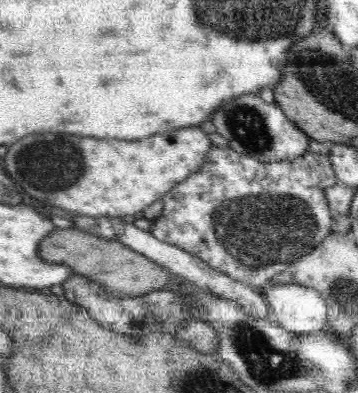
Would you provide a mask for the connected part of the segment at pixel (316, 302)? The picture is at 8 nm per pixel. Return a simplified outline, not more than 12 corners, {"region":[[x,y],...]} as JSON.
{"region":[[269,284],[273,322],[307,335],[325,326],[328,308],[316,289]]}

